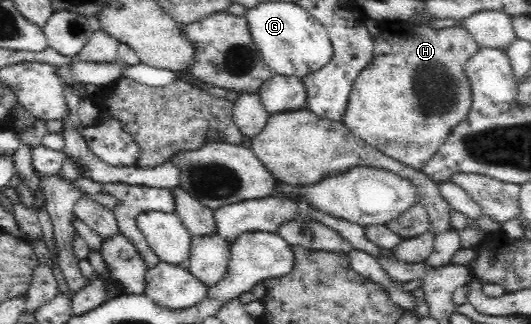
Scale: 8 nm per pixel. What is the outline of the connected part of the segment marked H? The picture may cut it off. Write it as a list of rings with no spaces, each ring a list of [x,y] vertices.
[[[411,21],[395,22],[393,30],[386,31],[380,37],[374,40],[373,59],[364,67],[364,70],[356,77],[351,93],[349,94],[346,112],[344,113],[343,123],[356,135],[365,140],[370,146],[383,152],[398,162],[402,162],[421,170],[425,162],[432,158],[436,151],[446,142],[451,130],[462,122],[470,112],[473,101],[472,85],[470,85],[469,76],[466,74],[465,66],[467,62],[478,52],[480,46],[472,38],[472,35],[463,25],[454,25],[442,29],[430,29],[428,25],[412,24]]]

